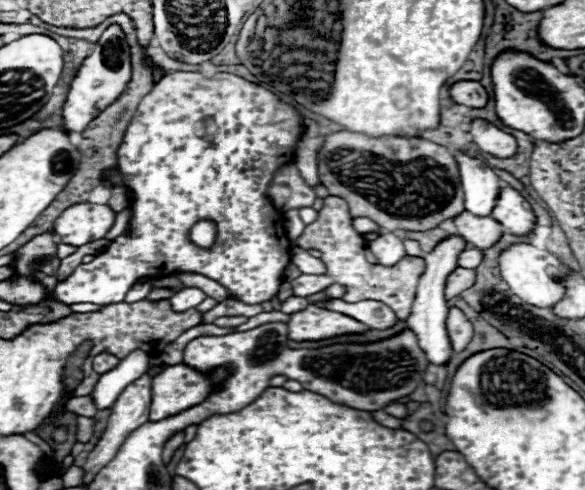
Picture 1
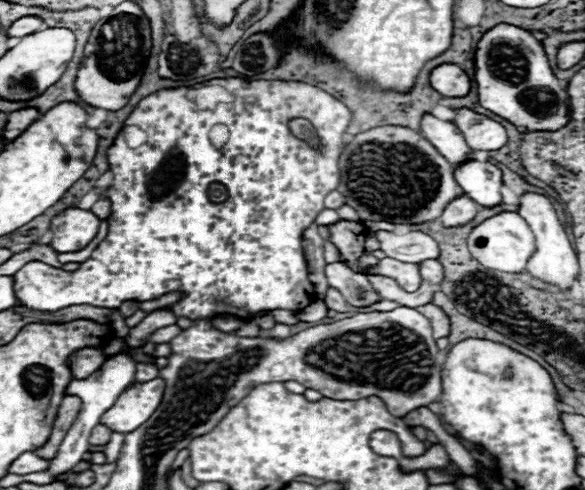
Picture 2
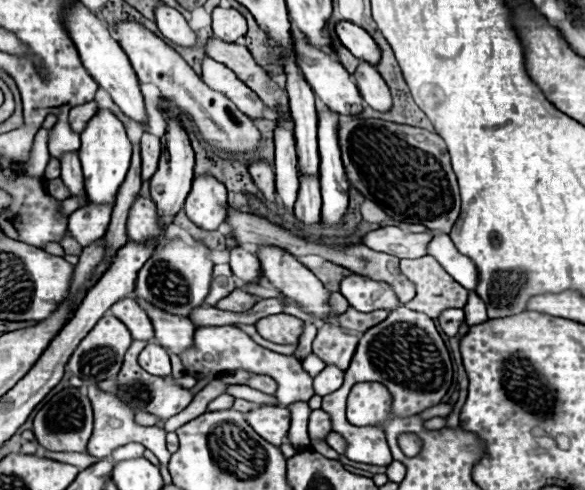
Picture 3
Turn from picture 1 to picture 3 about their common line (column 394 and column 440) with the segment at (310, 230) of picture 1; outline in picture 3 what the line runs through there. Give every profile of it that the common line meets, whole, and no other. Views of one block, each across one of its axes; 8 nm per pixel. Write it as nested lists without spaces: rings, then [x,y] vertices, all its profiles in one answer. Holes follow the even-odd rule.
[[[432,256],[400,260],[400,270],[416,288],[416,296],[406,306],[438,318],[448,308],[464,308],[468,290],[462,288]]]

